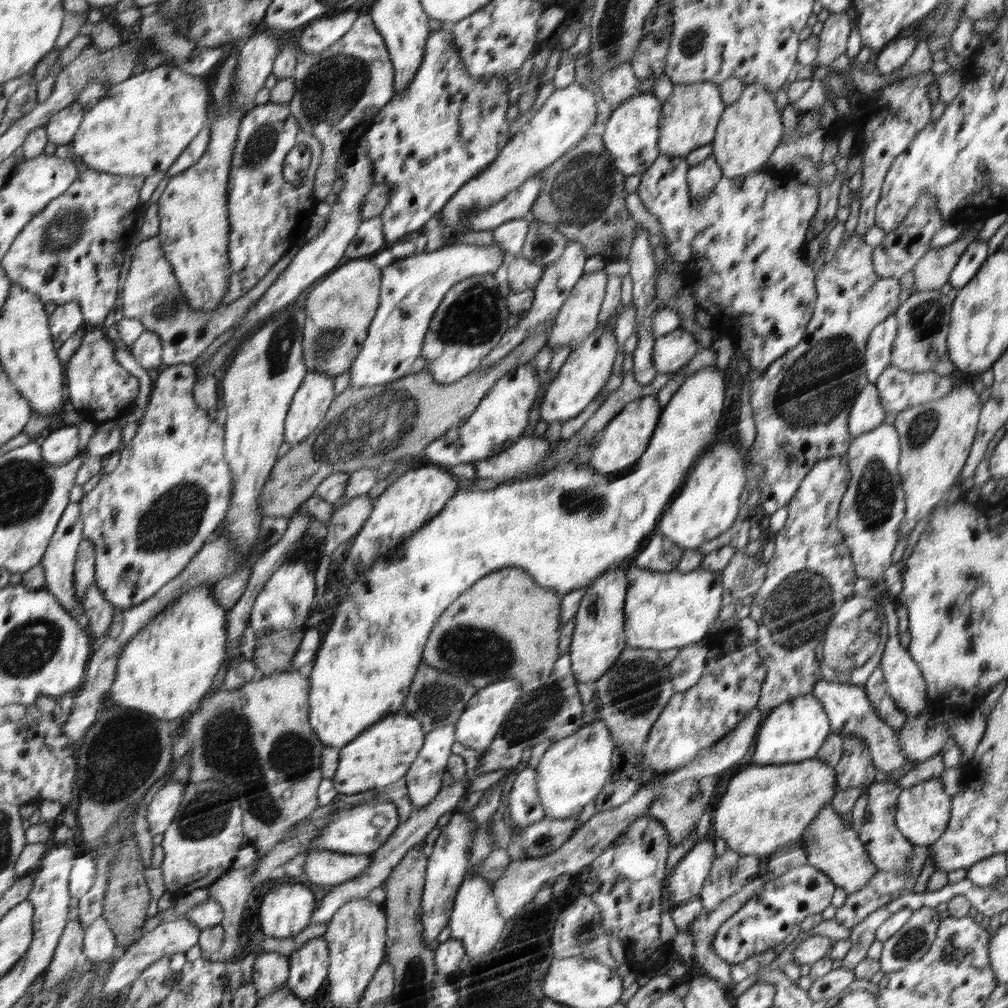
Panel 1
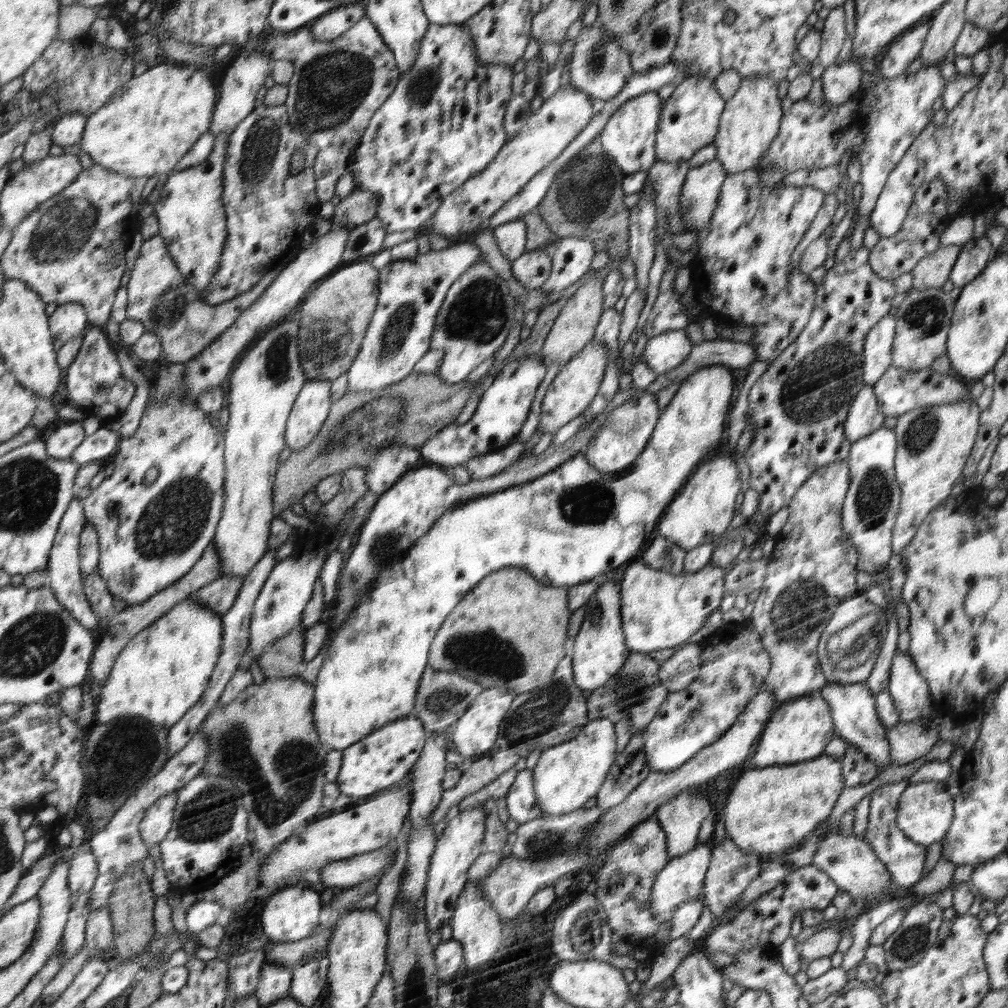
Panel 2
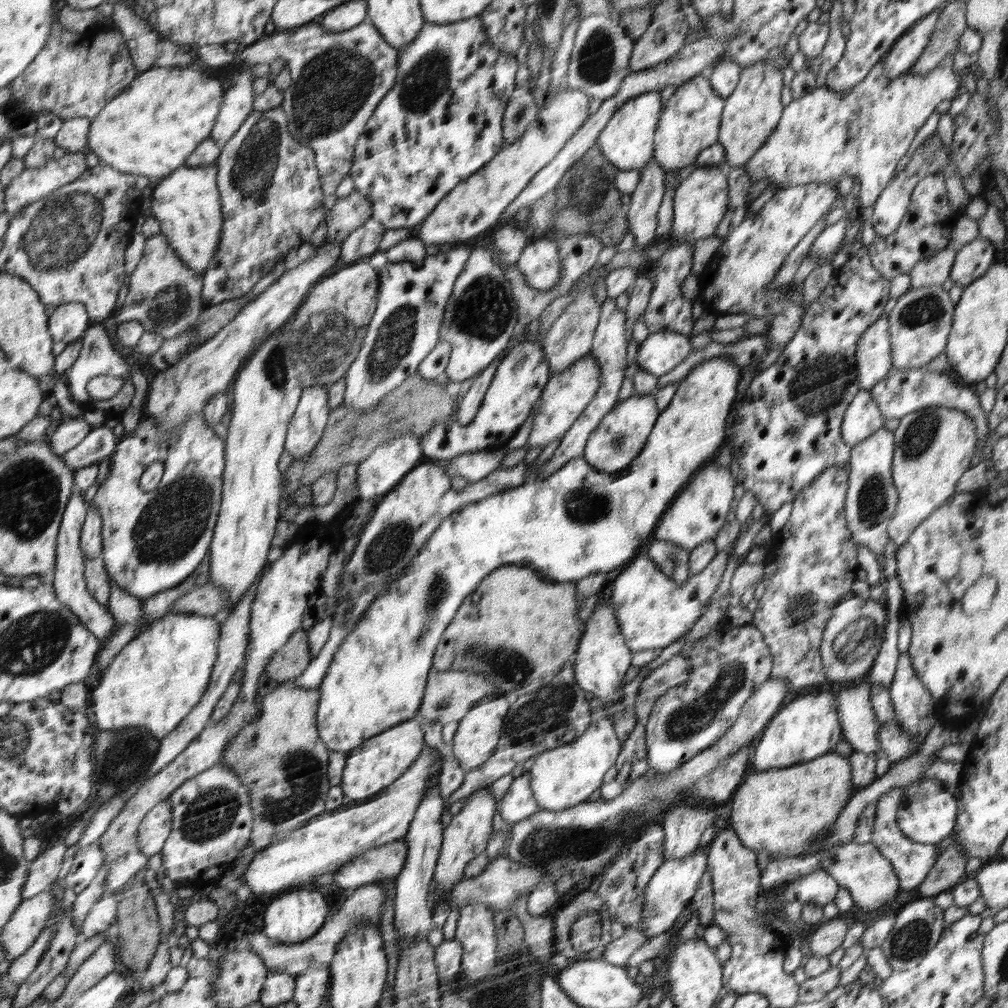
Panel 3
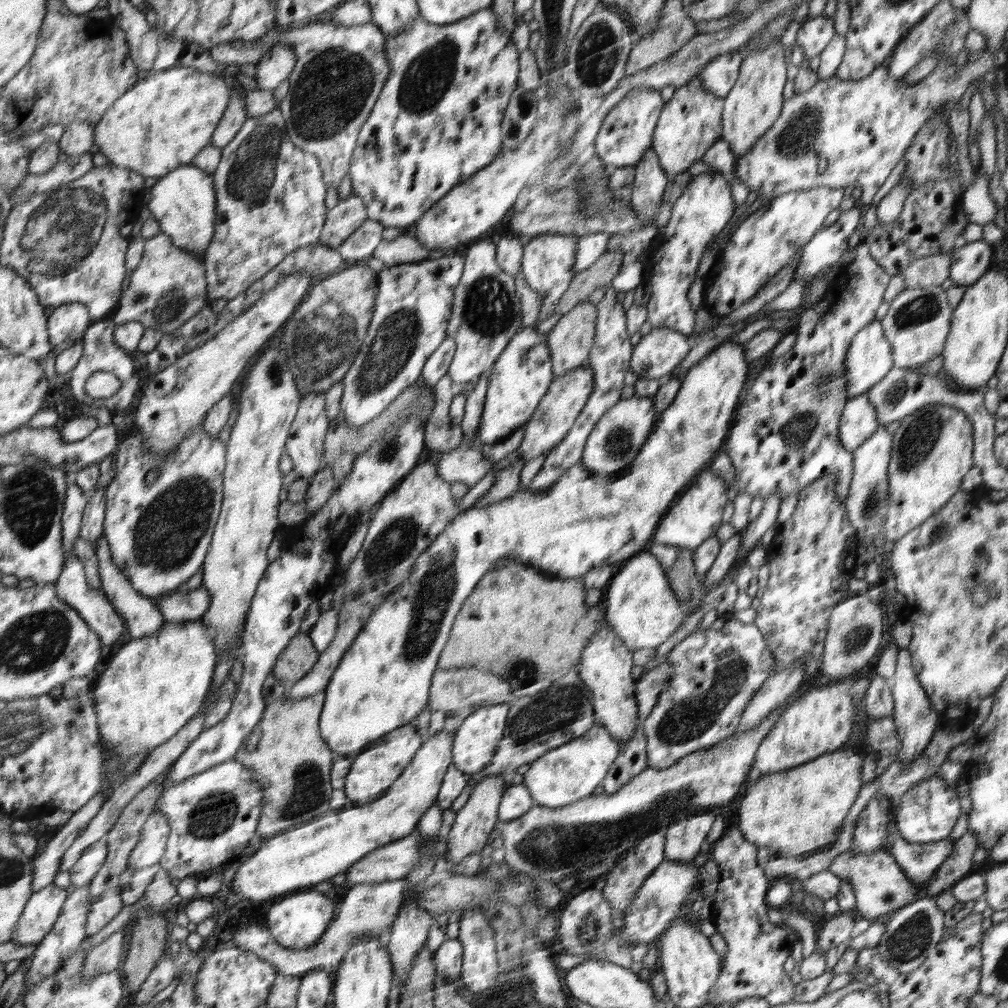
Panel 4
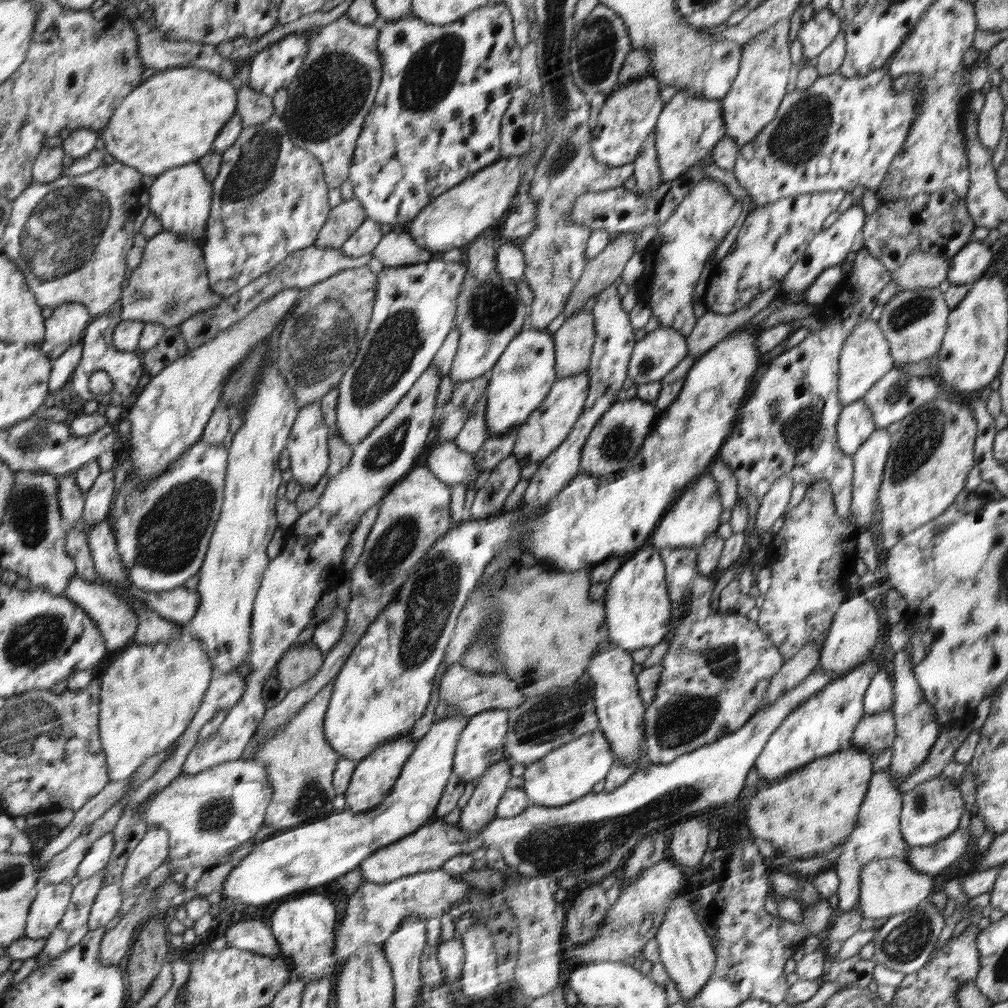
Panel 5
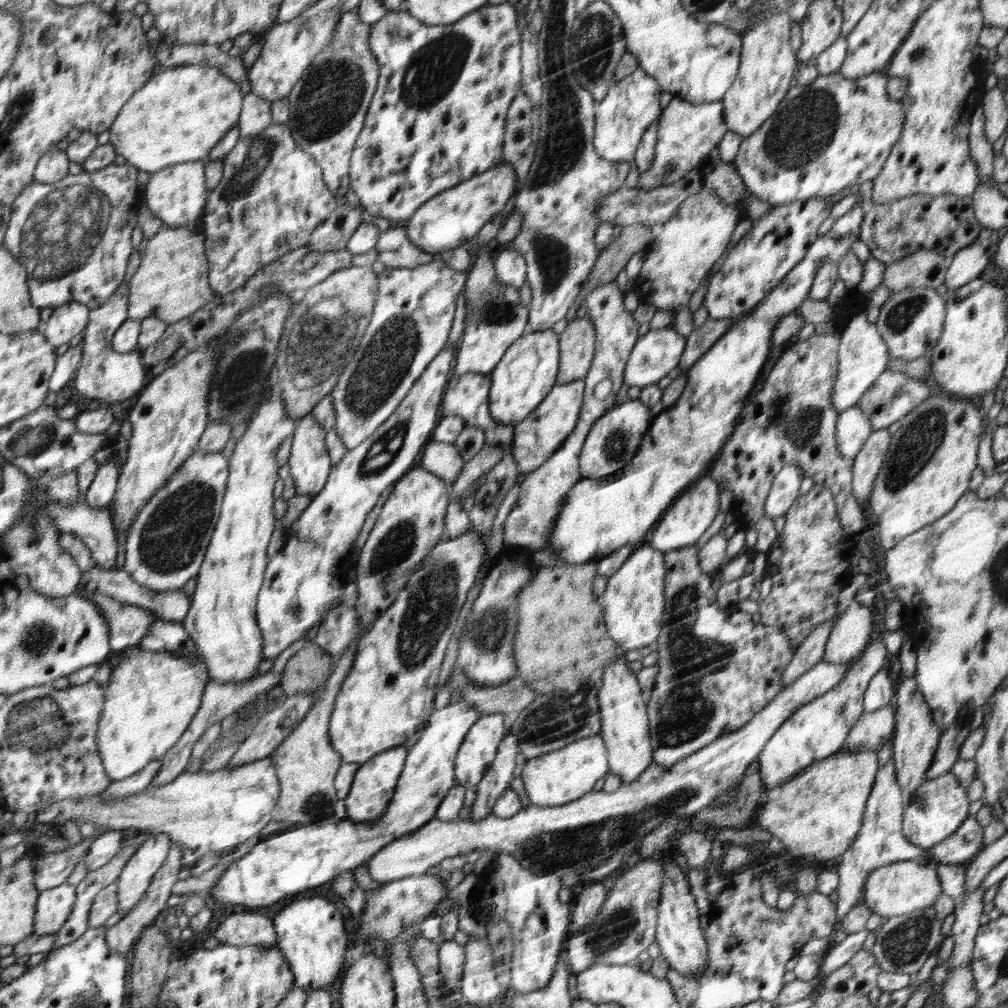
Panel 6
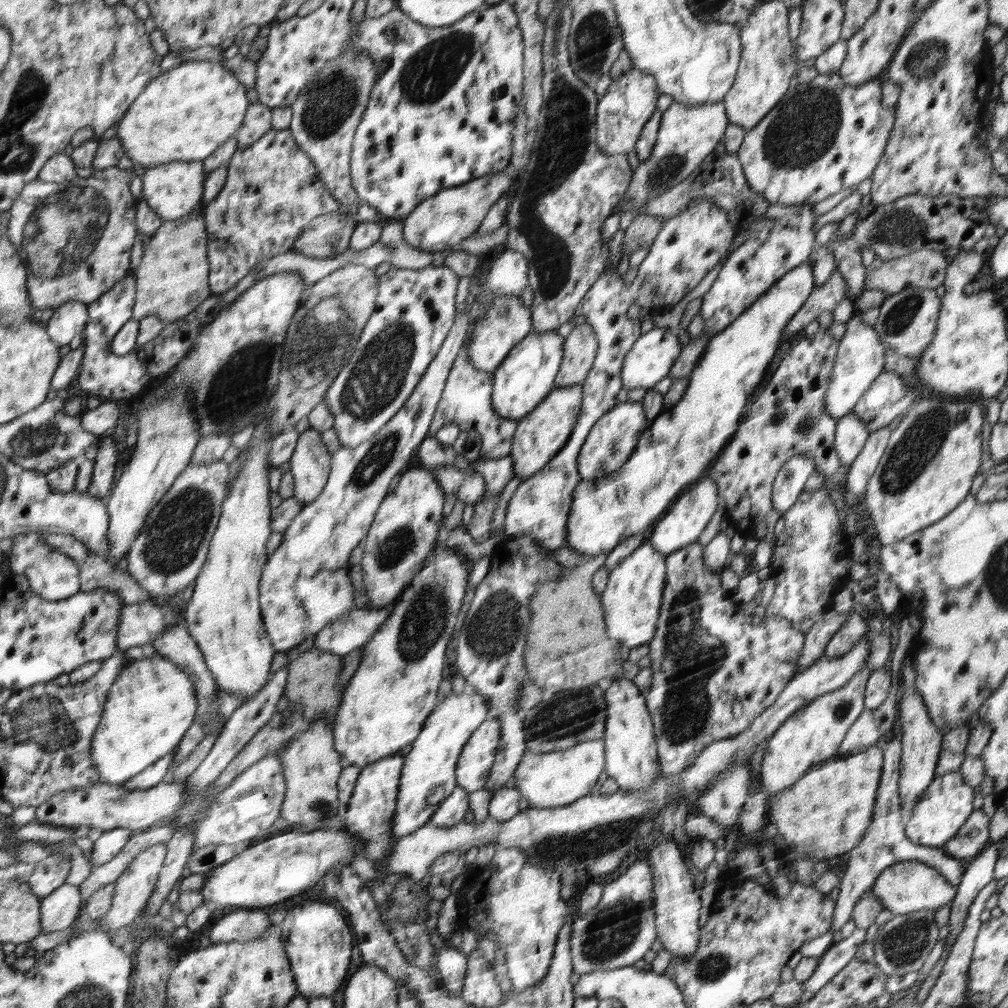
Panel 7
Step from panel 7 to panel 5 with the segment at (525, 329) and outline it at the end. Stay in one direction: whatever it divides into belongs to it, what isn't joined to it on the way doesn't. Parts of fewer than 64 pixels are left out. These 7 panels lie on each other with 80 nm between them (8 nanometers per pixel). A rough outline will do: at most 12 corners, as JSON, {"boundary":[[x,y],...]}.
{"boundary":[[498,229],[471,242],[449,376],[487,376],[530,307],[495,263]]}

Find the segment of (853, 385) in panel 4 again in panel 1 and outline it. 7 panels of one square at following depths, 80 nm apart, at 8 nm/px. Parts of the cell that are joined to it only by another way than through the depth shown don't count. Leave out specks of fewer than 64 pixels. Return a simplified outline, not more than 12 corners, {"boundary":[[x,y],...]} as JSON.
{"boundary":[[897,318],[873,330],[866,351],[872,384],[892,365]]}

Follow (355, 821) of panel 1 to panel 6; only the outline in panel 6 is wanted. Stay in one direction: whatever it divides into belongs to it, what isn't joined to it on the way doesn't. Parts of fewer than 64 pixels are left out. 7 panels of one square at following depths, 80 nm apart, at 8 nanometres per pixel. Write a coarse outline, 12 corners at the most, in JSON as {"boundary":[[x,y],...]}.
{"boundary":[[434,710],[380,821],[270,835],[208,895],[270,906],[433,820],[482,716]]}

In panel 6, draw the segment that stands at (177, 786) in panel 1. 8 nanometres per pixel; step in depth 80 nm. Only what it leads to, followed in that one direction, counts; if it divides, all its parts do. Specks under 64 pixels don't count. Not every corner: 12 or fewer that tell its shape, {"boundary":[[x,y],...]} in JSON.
{"boundary":[[169,836],[148,838],[117,880],[121,919],[134,910],[169,855]]}

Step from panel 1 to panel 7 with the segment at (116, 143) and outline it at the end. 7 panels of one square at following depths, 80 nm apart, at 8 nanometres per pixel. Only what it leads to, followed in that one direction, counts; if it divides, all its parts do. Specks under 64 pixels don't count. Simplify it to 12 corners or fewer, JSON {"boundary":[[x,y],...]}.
{"boundary":[[182,62],[117,122],[145,168],[203,161],[250,105],[221,62]]}

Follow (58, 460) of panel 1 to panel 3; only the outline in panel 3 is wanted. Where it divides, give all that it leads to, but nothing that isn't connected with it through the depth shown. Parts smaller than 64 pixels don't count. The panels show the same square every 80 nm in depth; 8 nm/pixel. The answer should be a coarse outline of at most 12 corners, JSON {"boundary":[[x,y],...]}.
{"boundary":[[83,416],[62,423],[51,448],[58,456],[92,432]]}

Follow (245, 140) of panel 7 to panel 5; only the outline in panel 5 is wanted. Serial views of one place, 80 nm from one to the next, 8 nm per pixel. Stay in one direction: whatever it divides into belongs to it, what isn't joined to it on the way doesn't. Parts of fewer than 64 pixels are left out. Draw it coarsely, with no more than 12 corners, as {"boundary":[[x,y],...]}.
{"boundary":[[249,86],[238,88],[243,128],[273,116],[273,100]]}

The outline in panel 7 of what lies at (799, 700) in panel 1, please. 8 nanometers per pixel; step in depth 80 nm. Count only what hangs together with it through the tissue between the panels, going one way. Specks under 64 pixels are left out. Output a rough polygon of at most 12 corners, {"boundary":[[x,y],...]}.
{"boundary":[[870,672],[819,696],[769,738],[770,794],[836,756],[866,709]]}

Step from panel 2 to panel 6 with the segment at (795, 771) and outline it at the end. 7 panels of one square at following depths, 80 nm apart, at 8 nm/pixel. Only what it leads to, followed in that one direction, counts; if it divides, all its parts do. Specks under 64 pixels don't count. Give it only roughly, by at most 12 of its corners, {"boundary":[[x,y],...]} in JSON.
{"boundary":[[876,750],[841,751],[777,789],[756,824],[798,861],[846,853]]}

